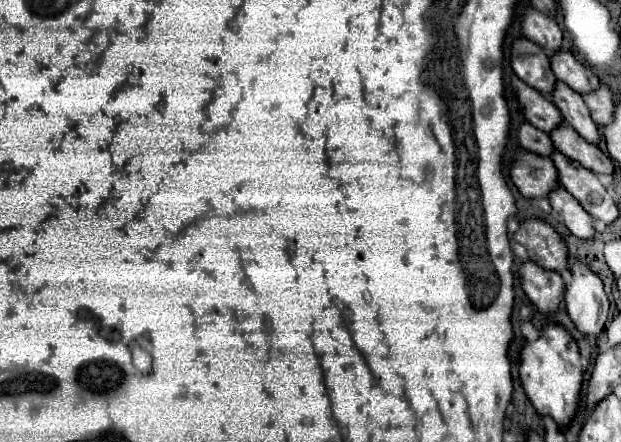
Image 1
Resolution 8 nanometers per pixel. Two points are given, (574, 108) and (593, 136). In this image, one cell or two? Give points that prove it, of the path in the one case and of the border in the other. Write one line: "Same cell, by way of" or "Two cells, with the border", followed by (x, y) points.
Same cell, by way of (579, 118)

